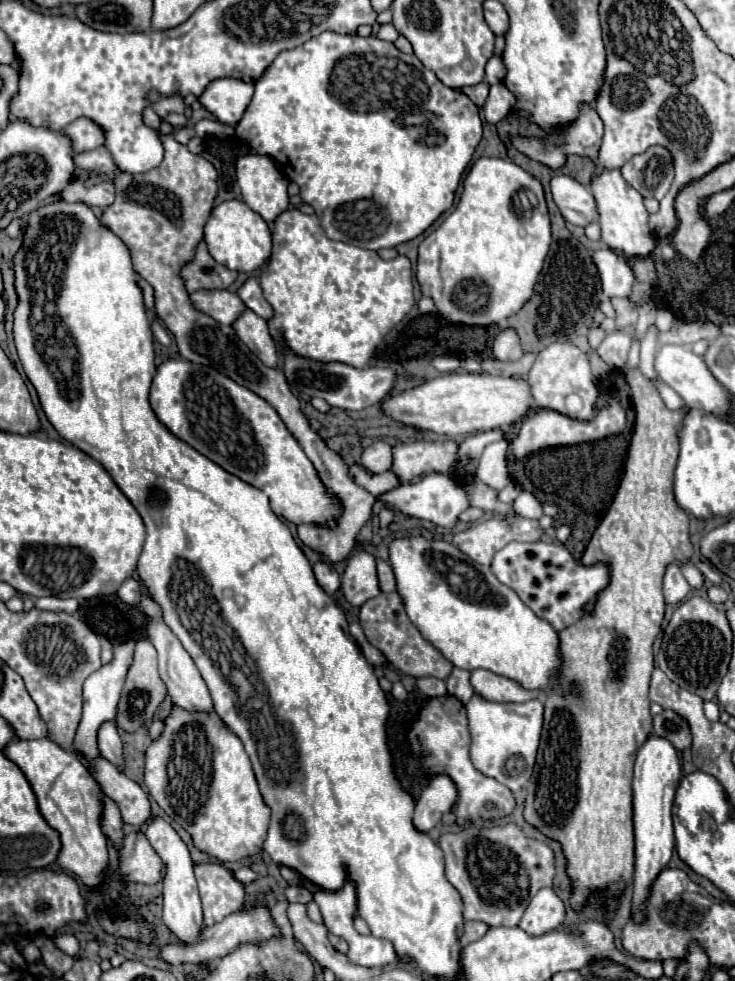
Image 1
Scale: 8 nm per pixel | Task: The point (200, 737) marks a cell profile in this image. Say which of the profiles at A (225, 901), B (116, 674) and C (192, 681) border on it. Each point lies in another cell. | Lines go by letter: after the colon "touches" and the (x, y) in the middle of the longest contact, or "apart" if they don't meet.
A: touches (221, 863)
B: apart
C: touches (192, 710)

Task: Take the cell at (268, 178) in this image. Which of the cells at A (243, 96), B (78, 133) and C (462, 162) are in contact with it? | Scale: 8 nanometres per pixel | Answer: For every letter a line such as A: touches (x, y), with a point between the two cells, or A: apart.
A: apart
B: apart
C: touches (273, 160)

